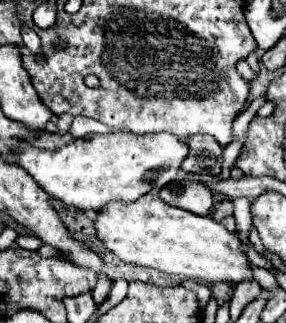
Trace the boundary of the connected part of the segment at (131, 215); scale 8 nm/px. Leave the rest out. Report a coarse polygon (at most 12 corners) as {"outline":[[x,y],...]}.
{"outline":[[147,194],[109,202],[97,238],[125,264],[237,286],[237,234]]}

